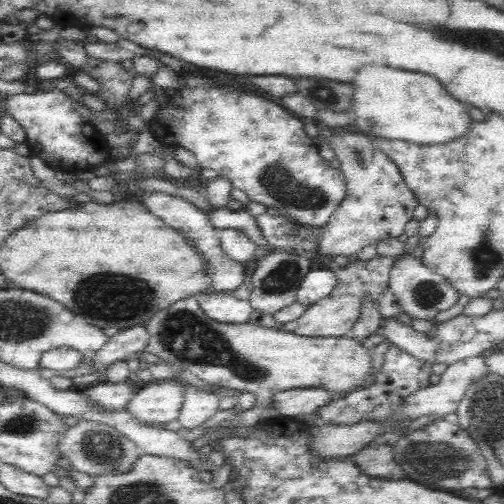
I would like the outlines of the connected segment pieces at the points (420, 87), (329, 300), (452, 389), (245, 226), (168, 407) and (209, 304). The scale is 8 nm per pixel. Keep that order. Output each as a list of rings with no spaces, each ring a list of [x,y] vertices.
[[[362,66],[352,82],[354,94],[352,111],[356,115],[355,126],[362,133],[378,130],[380,138],[438,145],[463,136],[470,127],[471,118],[464,103],[453,98],[445,85],[428,74],[416,74],[408,70],[396,70],[390,66]]]
[[[418,235],[414,237],[403,238],[404,249],[400,254],[395,256],[384,256],[376,254],[369,260],[355,260],[347,262],[344,266],[332,268],[332,273],[336,277],[334,290],[316,304],[307,307],[304,314],[296,320],[283,324],[282,327],[288,332],[308,337],[346,337],[354,328],[356,321],[360,318],[361,308],[372,301],[376,303],[382,298],[384,291],[389,286],[389,274],[391,273],[394,263],[406,255],[411,255],[414,249],[420,246],[421,239]]]
[[[484,357],[467,358],[459,363],[449,366],[444,373],[439,377],[440,383],[430,385],[428,388],[423,388],[408,398],[405,398],[404,404],[397,412],[397,418],[417,418],[419,416],[444,416],[455,413],[460,401],[464,398],[466,391],[470,389],[472,384],[480,382],[482,378],[486,378],[489,372],[487,360]]]
[[[210,204],[208,212],[208,223],[212,225],[212,228],[218,231],[235,229],[248,235],[248,239],[254,241],[258,245],[259,250],[264,249],[266,252],[272,251],[263,240],[258,225],[256,225],[256,219],[253,215],[250,215],[247,211],[242,209],[231,210],[226,206],[214,206]]]
[[[160,381],[138,389],[126,402],[128,417],[150,426],[162,426],[176,420],[186,382]]]
[[[206,292],[199,294],[197,299],[201,309],[216,322],[248,322],[253,311],[249,301],[238,299],[232,293]]]

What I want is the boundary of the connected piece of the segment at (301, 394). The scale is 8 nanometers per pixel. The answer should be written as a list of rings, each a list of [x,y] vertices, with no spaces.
[[[323,386],[294,388],[276,393],[272,398],[273,408],[276,414],[299,418],[328,404],[334,393]]]

